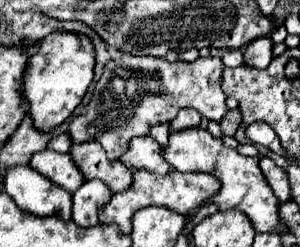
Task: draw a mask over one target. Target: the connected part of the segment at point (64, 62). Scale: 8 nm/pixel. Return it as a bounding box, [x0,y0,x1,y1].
[21,30,95,132]

